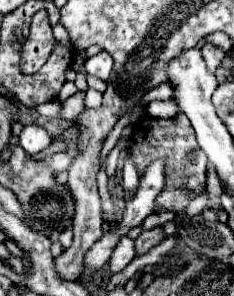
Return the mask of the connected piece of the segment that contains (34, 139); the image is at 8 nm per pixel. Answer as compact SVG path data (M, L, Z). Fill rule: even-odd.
M30 124L24 126L22 134L20 134L20 146L28 152L28 154L38 154L44 148L48 148L52 144L52 138L48 136L48 132L38 126L38 124Z

